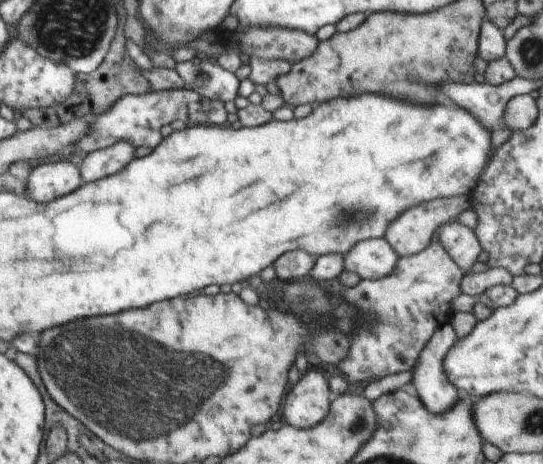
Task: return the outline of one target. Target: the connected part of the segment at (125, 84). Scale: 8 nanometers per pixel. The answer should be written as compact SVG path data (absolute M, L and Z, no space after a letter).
M118 30L110 43L108 56L104 58L104 62L90 74L78 74L79 78L76 81L75 90L61 105L48 107L47 109L28 109L22 112L22 116L28 118L36 127L51 129L52 127L62 126L69 120L78 117L96 117L104 110L108 110L120 97L143 95L152 91L148 79L141 73L138 65L128 56L126 41L122 30Z

